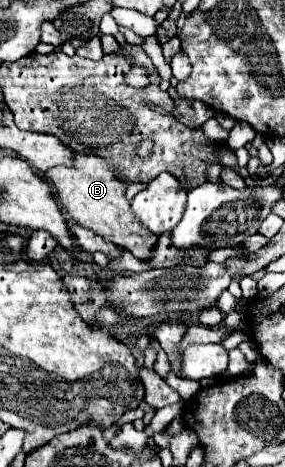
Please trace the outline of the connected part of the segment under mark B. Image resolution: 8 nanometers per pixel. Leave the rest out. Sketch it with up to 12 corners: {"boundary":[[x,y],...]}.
{"boundary":[[96,155],[46,177],[76,223],[152,257],[158,237],[124,197],[128,183]]}

